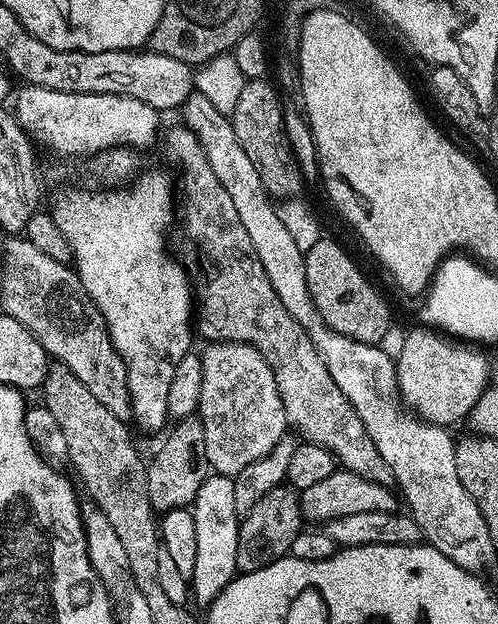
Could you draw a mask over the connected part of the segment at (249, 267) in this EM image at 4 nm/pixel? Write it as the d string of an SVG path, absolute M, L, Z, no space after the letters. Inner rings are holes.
M184 125L177 126L172 128L166 135L166 155L182 170L182 191L180 187L180 223L182 219L182 232L178 235L179 252L177 251L177 254L180 256L182 266L186 268L187 272L192 273L192 286L196 296L197 334L199 331L206 338L204 339L206 341L222 340L232 343L249 343L254 346L267 359L272 373L275 374L276 386L280 393L280 400L283 401L284 413L287 414L289 426L293 430L295 427L302 434L301 438L305 442L324 445L324 449L328 449L334 455L339 468L354 472L358 476L367 477L367 479L376 481L378 484L389 486L393 482L393 479L391 477L391 470L388 469L388 465L384 462L384 457L380 457L380 453L376 449L372 437L368 437L368 429L364 429L364 421L360 421L360 417L356 417L356 409L352 409L348 397L344 397L344 393L340 393L340 385L336 385L336 381L332 381L332 373L328 371L328 365L320 357L320 353L316 349L316 345L308 337L308 333L294 320L292 313L288 313L288 309L284 309L280 297L276 295L276 289L272 287L272 281L268 279L268 273L264 273L264 265L260 265L260 257L256 257L256 249L252 249L252 241L248 238L248 232L245 231L244 224L240 222L240 213L236 213L236 205L232 202L232 197L228 194L228 189L224 189L224 185L220 185L220 180L216 178L216 173L212 173L212 165L208 165L208 157L204 157L204 149L200 145L200 141L196 141L196 137Z

